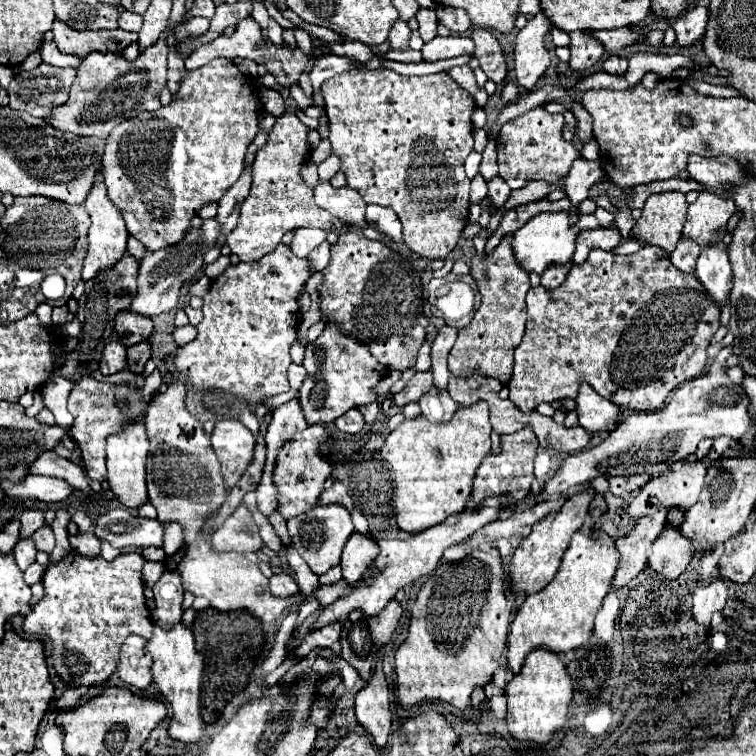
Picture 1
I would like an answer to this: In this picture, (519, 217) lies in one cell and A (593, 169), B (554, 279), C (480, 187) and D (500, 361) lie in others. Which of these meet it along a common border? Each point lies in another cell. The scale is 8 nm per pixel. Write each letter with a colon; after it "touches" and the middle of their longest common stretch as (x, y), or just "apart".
A: touches (570, 203)
B: apart
C: apart
D: touches (500, 242)

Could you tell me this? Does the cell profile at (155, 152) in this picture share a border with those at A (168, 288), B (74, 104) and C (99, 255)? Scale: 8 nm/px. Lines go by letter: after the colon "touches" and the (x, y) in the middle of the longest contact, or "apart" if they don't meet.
A: touches (170, 245)
B: touches (125, 121)
C: touches (114, 204)

